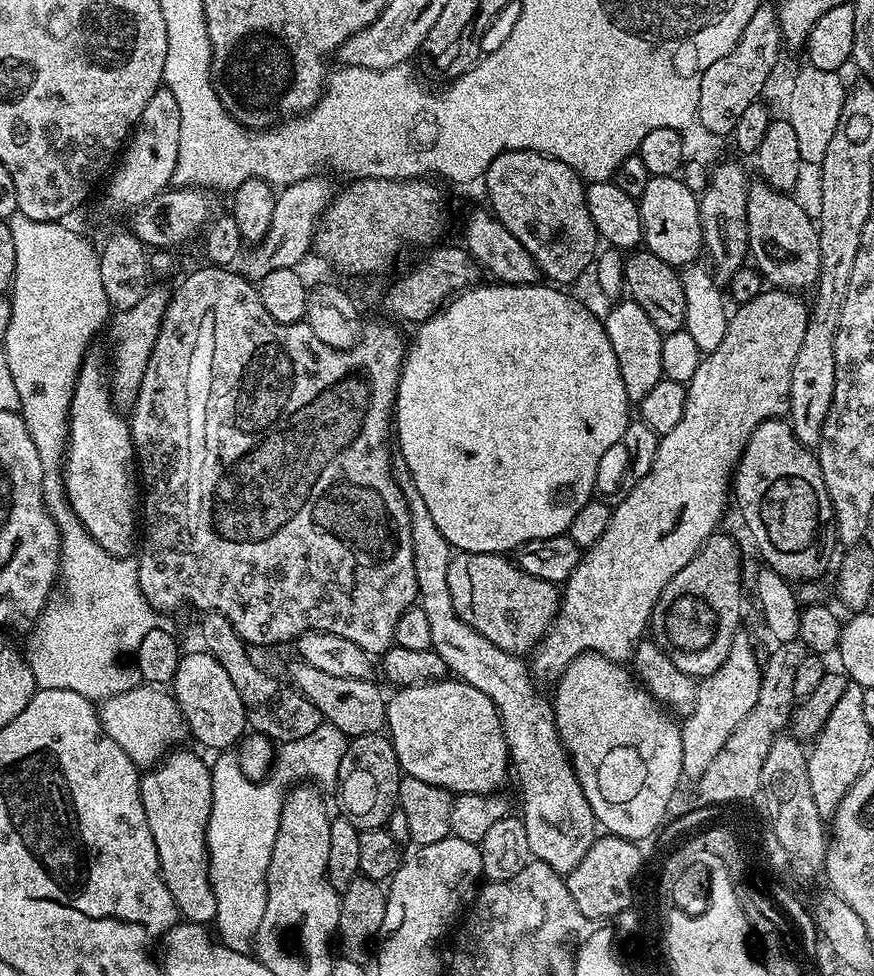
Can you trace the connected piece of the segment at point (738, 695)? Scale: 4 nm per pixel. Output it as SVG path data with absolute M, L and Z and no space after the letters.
M744 634L733 639L729 654L725 661L709 676L703 677L696 686L694 710L689 716L683 717L680 724L682 736L682 772L685 777L699 778L714 762L718 750L726 746L730 734L750 714L754 702L758 702L760 674L762 671L761 657L756 657L756 648L752 640Z

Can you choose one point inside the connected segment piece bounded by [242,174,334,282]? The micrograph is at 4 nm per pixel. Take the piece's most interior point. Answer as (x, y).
(298, 208)

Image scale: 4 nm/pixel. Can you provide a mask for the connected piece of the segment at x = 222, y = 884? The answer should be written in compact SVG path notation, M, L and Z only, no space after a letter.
M321 722L318 730L306 734L306 738L298 738L289 744L280 744L274 756L274 763L267 776L262 780L252 780L244 776L240 769L237 753L224 750L219 753L212 769L212 809L208 823L208 873L214 890L214 898L218 902L215 931L220 943L235 952L251 953L258 934L258 926L262 926L262 914L266 914L266 898L268 897L268 867L270 854L274 854L274 842L280 829L280 811L284 806L286 793L297 783L299 776L309 776L313 785L327 790L333 787L338 778L338 766L342 766L342 754L346 754L349 737L338 730L338 726Z

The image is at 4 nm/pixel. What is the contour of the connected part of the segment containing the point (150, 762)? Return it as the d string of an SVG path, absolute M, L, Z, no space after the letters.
M137 686L126 690L117 696L103 701L98 708L102 726L122 750L126 750L128 757L135 762L141 769L147 770L160 763L169 752L186 740L186 725L184 715L180 713L180 708L176 704L176 698L171 691L165 690L160 686Z

